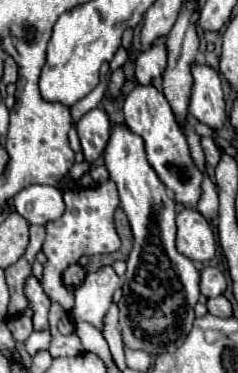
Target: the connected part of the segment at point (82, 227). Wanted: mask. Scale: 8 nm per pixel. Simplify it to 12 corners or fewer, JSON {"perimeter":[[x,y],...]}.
{"perimeter":[[112,179],[66,189],[66,211],[46,225],[44,293],[64,311],[74,291],[62,271],[80,255],[120,247]]}

